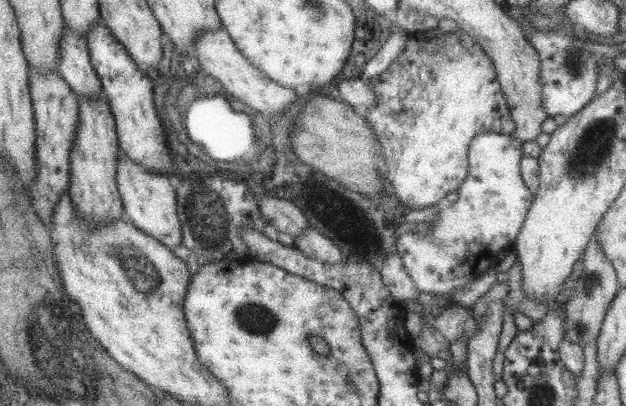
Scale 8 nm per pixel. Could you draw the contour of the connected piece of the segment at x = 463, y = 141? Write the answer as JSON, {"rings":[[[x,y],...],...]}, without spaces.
{"rings":[[[438,28],[424,31],[416,31],[408,33],[406,36],[406,44],[400,55],[390,63],[388,69],[376,77],[367,80],[370,84],[370,90],[374,92],[374,105],[366,109],[364,119],[372,126],[374,137],[379,142],[381,148],[381,156],[385,163],[383,168],[384,178],[390,182],[393,187],[394,196],[404,203],[409,209],[417,210],[426,206],[441,205],[444,196],[451,191],[456,191],[458,185],[468,174],[467,149],[469,141],[479,133],[494,132],[501,134],[511,134],[514,131],[515,125],[510,117],[508,106],[500,91],[500,85],[497,83],[496,72],[490,58],[482,51],[478,42],[474,41],[470,35],[458,29],[457,32],[440,32]]]}

